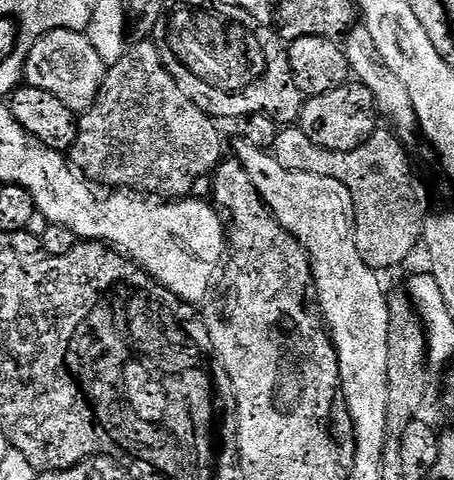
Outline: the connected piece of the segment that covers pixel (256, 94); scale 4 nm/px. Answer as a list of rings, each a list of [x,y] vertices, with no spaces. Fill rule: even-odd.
[[[266,26],[266,54],[270,60],[270,72],[266,74],[264,80],[260,78],[260,80],[252,82],[252,90],[246,92],[244,96],[238,96],[238,98],[220,96],[184,72],[178,81],[182,82],[180,88],[182,94],[191,96],[194,106],[201,108],[206,115],[219,118],[221,121],[223,121],[222,119],[232,120],[235,116],[269,116],[270,119],[277,120],[280,126],[291,125],[293,122],[299,121],[300,107],[303,106],[305,97],[292,77],[292,67],[288,61],[285,45],[278,39],[277,33],[268,26]]]

